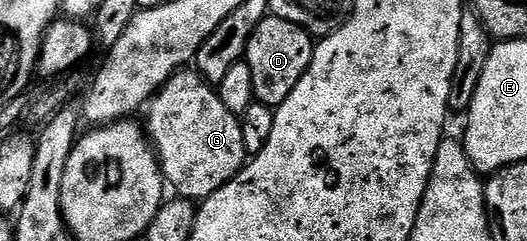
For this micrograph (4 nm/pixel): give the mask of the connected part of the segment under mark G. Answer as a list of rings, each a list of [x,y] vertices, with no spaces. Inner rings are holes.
[[[179,70],[175,72],[168,83],[162,85],[150,97],[145,112],[144,131],[153,147],[154,155],[158,157],[162,179],[169,187],[171,184],[178,191],[175,193],[181,199],[195,202],[208,199],[212,194],[216,194],[216,190],[223,188],[236,173],[241,172],[247,163],[241,119],[230,113],[228,106],[220,102],[217,91],[205,83],[197,71]]]

